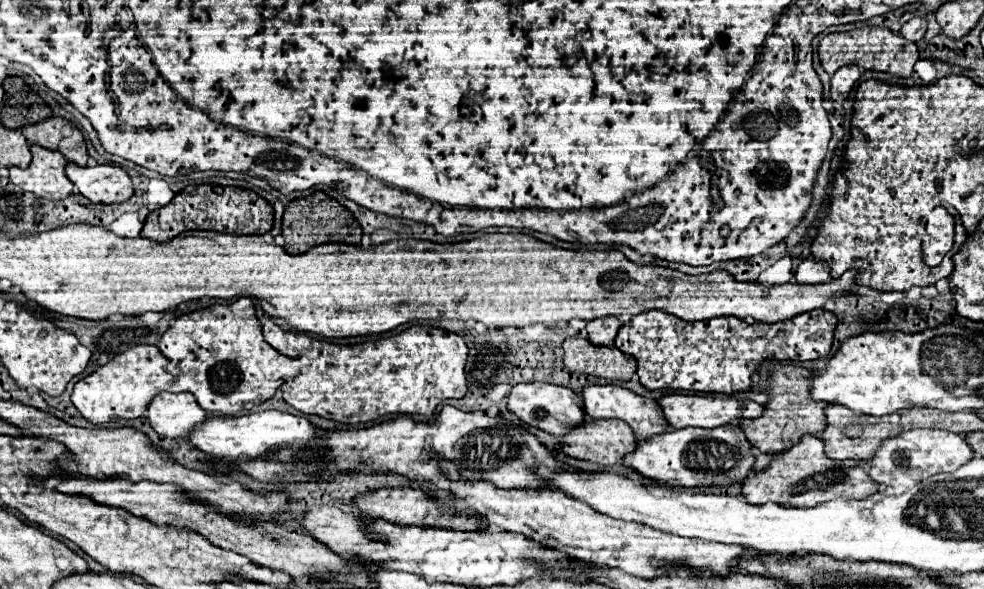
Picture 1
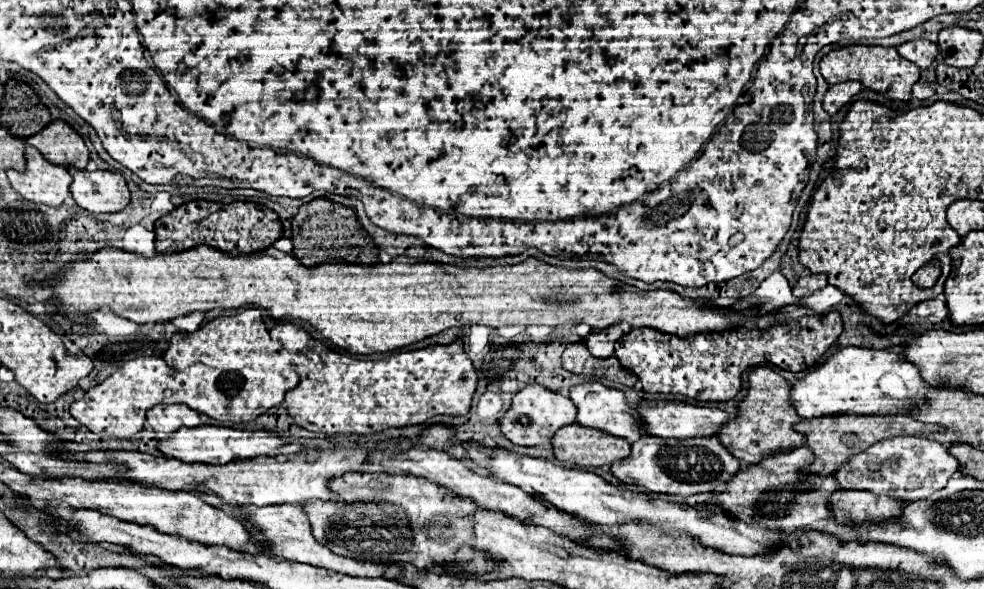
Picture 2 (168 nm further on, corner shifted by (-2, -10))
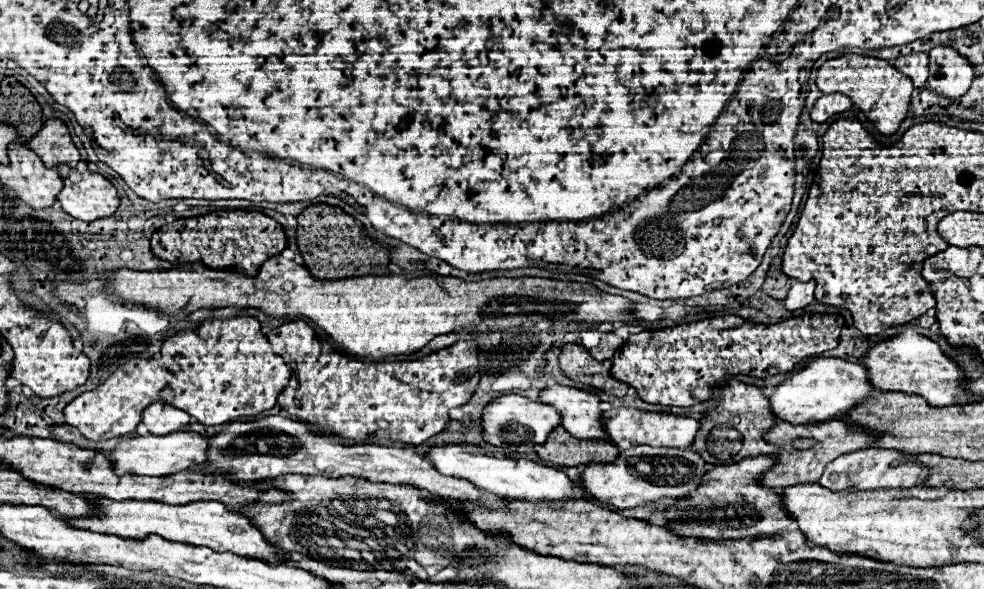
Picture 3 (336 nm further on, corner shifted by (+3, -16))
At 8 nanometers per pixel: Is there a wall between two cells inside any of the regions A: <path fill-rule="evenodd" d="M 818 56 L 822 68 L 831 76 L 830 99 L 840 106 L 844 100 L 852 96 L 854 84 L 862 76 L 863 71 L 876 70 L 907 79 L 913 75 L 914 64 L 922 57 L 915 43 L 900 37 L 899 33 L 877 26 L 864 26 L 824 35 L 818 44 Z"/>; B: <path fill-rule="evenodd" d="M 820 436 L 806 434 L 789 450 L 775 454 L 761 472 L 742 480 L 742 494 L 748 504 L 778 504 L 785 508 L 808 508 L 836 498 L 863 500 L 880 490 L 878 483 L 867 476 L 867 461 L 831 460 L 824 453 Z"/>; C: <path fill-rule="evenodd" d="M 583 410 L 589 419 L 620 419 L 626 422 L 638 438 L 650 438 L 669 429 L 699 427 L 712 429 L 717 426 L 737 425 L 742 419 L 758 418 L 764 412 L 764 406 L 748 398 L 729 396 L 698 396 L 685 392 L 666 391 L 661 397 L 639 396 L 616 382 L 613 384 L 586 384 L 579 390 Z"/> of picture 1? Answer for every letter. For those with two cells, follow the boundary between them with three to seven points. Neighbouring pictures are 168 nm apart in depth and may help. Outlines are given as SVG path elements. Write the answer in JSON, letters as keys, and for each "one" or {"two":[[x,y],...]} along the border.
{"A":{"two":[[863,70],[852,63],[842,65],[831,76]]},"B":"one","C":{"two":[[657,398],[656,401],[662,411],[665,422],[670,427]]}}

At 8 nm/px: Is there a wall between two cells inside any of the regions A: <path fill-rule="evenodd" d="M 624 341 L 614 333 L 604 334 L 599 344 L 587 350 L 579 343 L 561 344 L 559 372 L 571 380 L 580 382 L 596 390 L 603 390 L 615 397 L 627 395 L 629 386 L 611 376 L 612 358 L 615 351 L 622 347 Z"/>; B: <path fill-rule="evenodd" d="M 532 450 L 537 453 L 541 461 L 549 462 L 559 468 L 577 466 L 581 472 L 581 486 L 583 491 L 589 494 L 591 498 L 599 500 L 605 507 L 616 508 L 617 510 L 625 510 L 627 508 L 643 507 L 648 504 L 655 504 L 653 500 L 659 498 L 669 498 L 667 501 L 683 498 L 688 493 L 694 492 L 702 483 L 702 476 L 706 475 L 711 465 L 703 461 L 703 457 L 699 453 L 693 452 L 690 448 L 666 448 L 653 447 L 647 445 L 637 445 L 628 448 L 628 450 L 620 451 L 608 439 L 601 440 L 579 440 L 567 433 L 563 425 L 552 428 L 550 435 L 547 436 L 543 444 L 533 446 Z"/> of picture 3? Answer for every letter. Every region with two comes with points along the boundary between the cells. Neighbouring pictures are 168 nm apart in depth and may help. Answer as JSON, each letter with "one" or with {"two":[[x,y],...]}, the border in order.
{"A":{"two":[[589,350],[599,361],[611,359]]},"B":{"two":[[620,451],[611,461],[590,461],[580,468]]}}

